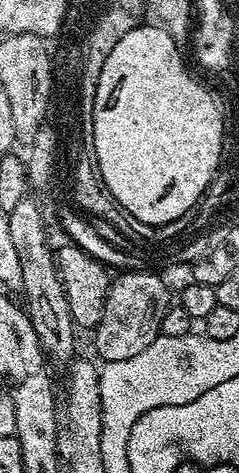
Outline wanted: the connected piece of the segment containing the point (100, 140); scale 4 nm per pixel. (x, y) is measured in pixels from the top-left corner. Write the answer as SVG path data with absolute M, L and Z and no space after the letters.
M139 25L134 27L130 32L124 33L124 37L117 42L116 47L108 53L107 60L104 61L104 67L100 71L99 83L96 85L95 103L94 103L94 147L95 147L95 158L97 159L97 169L102 183L106 186L111 197L118 202L125 210L132 215L137 217L141 222L147 223L150 226L164 226L166 223L175 222L182 216L189 216L190 210L193 207L199 205L200 200L206 194L206 189L213 181L214 175L218 171L218 165L221 161L220 148L214 145L214 102L210 103L208 99L211 97L211 92L207 88L201 87L194 83L190 83L190 79L187 78L186 69L188 68L186 60L183 59L181 52L177 49L178 39L175 36L170 35L164 27L151 27L147 25Z

